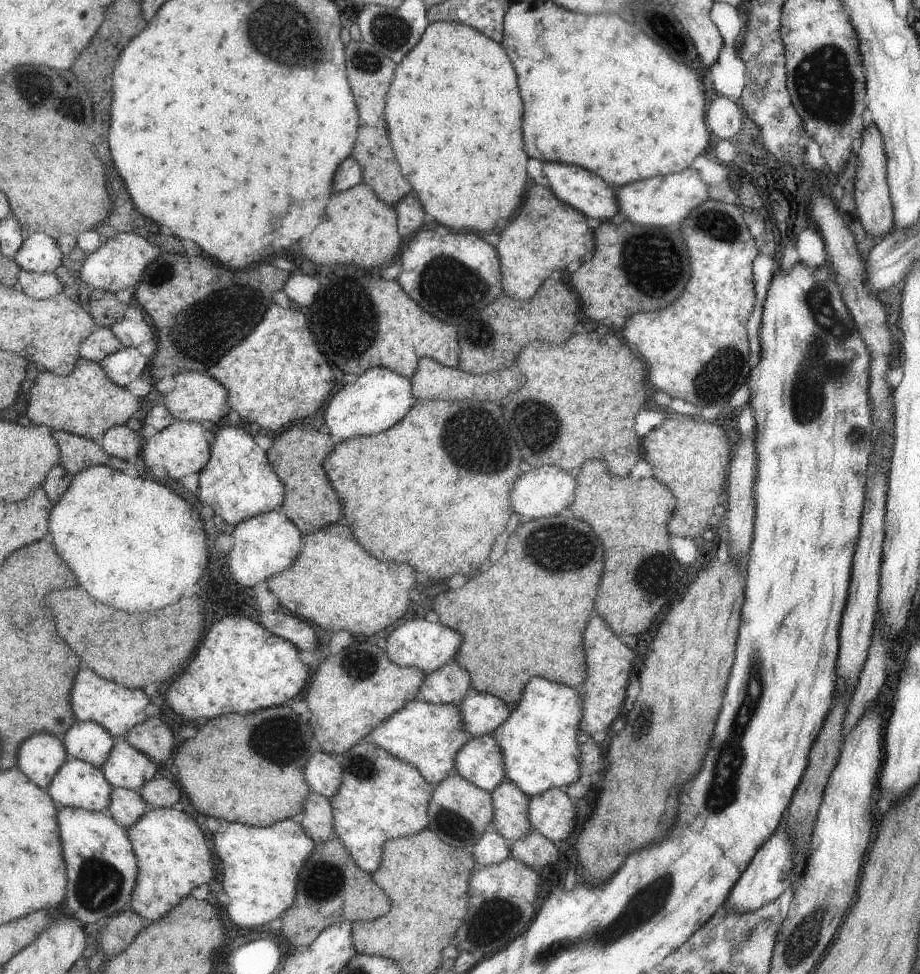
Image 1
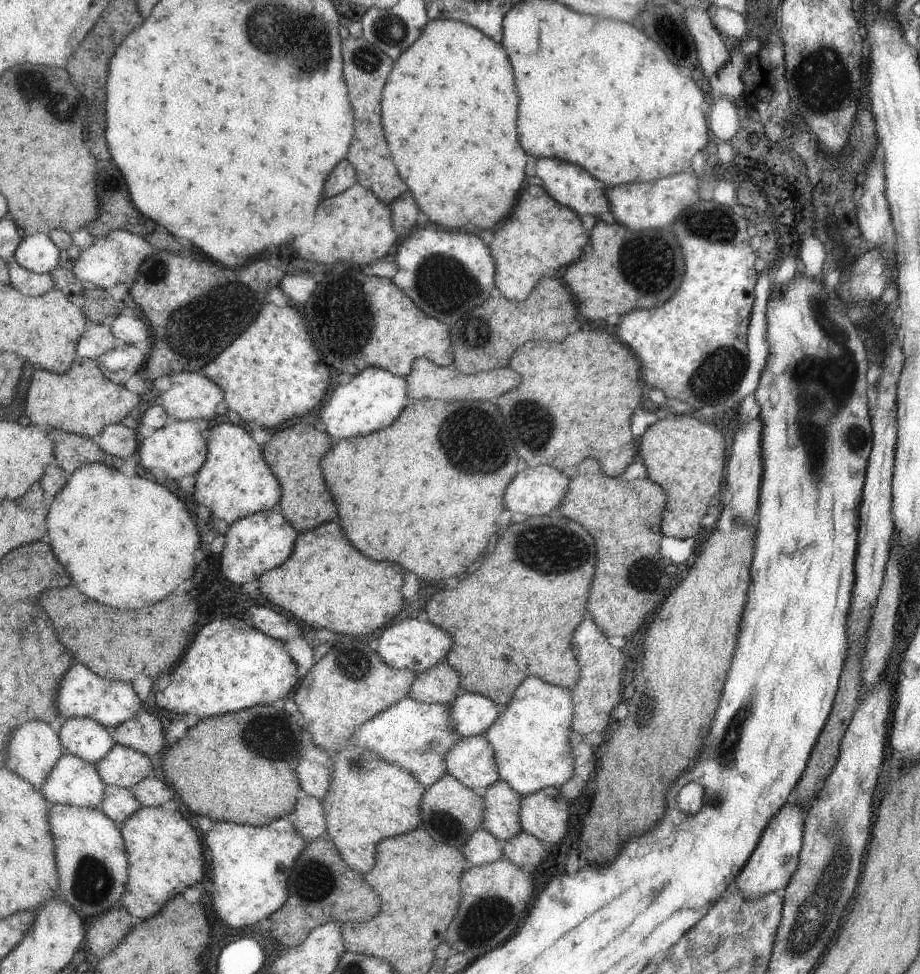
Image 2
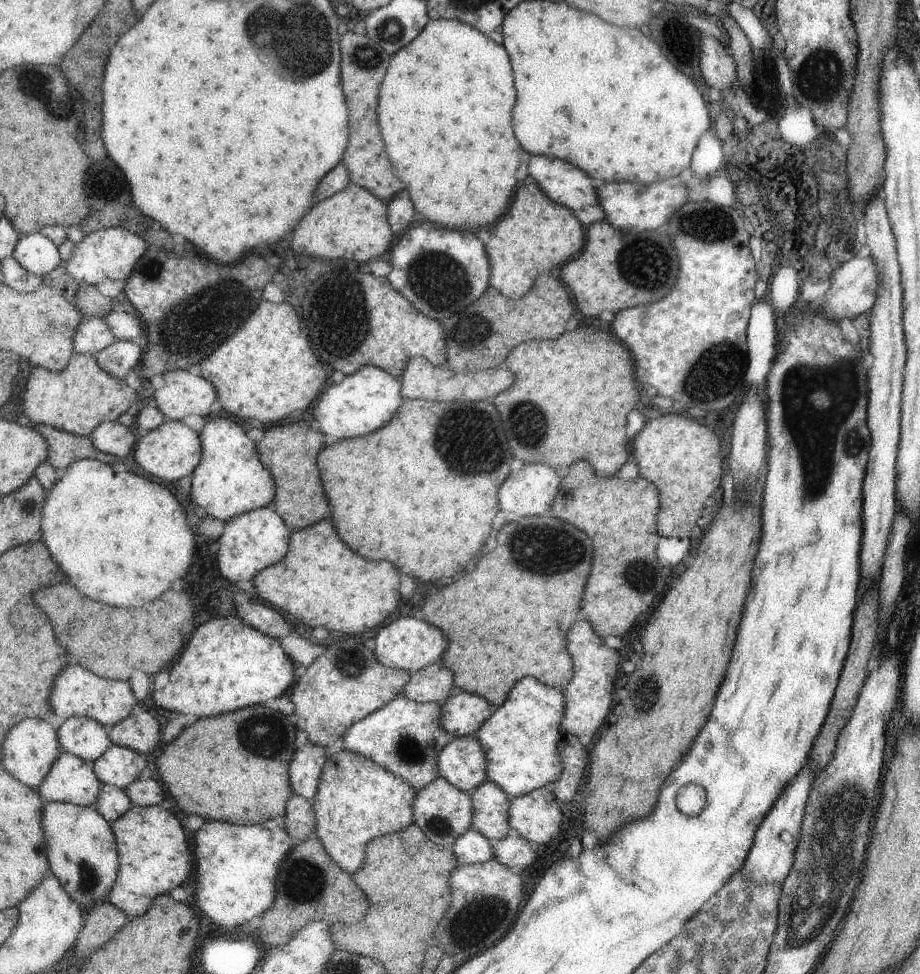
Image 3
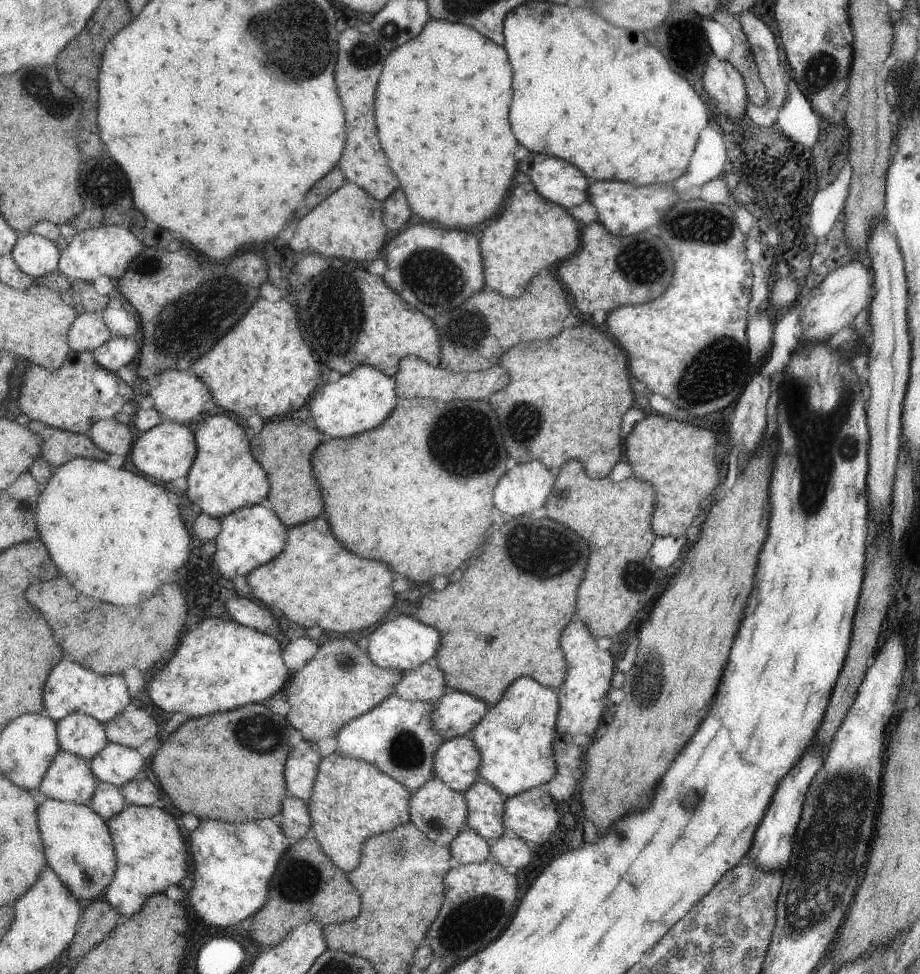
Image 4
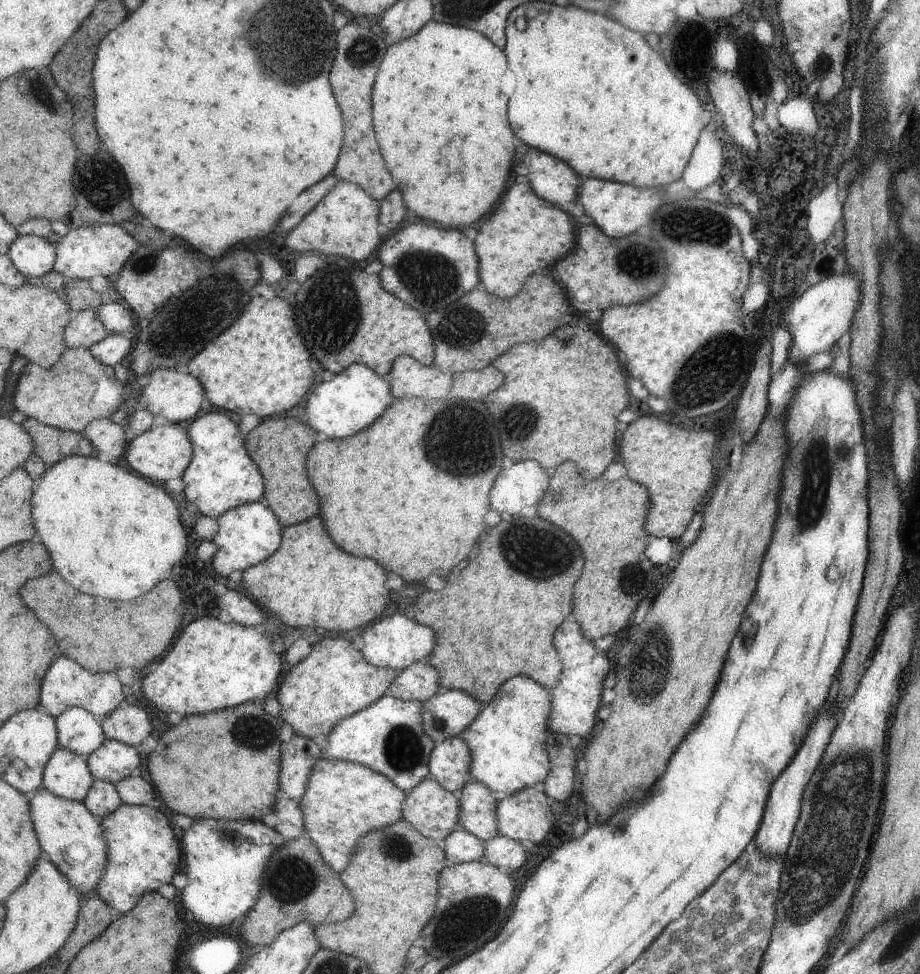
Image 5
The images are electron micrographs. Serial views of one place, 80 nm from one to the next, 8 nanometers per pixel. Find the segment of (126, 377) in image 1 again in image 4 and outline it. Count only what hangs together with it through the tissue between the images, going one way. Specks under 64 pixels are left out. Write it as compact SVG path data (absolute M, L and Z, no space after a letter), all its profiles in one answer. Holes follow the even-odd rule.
M116 337L94 350L94 355L99 364L117 372L121 366L133 362L141 349L141 344L132 338Z

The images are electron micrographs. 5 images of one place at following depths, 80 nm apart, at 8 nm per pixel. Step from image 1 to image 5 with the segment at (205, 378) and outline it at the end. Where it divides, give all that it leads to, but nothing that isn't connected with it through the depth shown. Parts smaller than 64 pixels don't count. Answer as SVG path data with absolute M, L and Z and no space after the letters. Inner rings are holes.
M159 369L151 374L149 384L144 387L142 394L147 399L147 409L153 414L160 414L171 423L178 423L195 420L206 398L206 388L186 369Z

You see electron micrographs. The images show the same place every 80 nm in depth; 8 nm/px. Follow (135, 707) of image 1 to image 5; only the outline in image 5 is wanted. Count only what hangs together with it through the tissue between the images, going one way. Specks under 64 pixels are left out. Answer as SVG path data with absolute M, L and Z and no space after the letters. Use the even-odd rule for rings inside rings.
M63 654L52 662L52 667L45 675L41 702L37 710L59 718L67 709L81 707L104 720L128 700L123 692L123 682L116 671L94 673L67 654Z

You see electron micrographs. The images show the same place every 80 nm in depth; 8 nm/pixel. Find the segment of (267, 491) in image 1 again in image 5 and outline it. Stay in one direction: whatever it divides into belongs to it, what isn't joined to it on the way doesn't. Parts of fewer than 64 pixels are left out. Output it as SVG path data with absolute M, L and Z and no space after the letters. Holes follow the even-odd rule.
M210 412L195 418L187 430L194 444L191 464L185 471L184 496L198 509L198 514L218 519L228 510L264 500L264 473L248 453L239 424L221 412Z

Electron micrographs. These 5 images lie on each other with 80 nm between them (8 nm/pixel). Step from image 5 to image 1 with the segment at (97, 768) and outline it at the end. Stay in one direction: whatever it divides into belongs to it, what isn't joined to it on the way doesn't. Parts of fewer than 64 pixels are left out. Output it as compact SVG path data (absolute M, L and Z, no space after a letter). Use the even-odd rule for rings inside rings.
M119 739L103 769L114 787L140 791L146 782L158 776L159 765L129 741Z

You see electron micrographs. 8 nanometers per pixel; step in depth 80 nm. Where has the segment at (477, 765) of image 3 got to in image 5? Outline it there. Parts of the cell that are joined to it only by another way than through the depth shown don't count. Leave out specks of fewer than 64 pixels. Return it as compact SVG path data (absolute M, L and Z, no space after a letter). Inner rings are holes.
M461 736L436 743L428 758L428 774L452 793L470 780L471 750Z

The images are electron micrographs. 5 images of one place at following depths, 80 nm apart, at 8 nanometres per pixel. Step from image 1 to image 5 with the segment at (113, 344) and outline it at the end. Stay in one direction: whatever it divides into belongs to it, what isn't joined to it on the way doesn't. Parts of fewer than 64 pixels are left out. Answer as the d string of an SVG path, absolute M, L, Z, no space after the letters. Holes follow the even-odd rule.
M87 308L75 313L75 317L68 324L65 334L65 340L69 347L89 349L94 344L105 340L110 332L98 317L97 309Z

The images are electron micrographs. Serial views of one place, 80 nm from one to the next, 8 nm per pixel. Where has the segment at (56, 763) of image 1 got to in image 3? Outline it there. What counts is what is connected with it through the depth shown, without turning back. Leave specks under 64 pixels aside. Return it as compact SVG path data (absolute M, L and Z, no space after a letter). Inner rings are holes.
M26 718L23 722L16 724L7 735L2 768L16 776L17 780L39 790L62 752L58 730L55 730L49 722L45 722L45 719Z

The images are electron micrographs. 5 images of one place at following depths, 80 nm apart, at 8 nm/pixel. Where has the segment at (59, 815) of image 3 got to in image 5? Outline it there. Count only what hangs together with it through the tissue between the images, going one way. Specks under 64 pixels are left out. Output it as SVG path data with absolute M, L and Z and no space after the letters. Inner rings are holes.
M43 788L30 800L32 817L44 850L82 897L93 895L110 861L108 840L101 826L104 817L93 814L81 801L66 799Z

